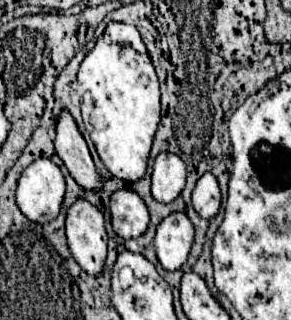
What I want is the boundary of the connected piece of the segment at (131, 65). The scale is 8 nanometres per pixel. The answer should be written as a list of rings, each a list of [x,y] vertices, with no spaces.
[[[112,21],[106,25],[106,29],[100,35],[100,39],[96,41],[94,49],[84,57],[84,61],[80,65],[78,93],[82,97],[82,117],[84,117],[86,131],[96,147],[102,163],[106,165],[106,169],[114,177],[118,177],[126,183],[140,181],[146,175],[150,147],[152,147],[154,133],[160,123],[160,85],[158,85],[154,65],[148,57],[146,45],[142,43],[142,37],[134,25],[118,23],[118,21]]]

